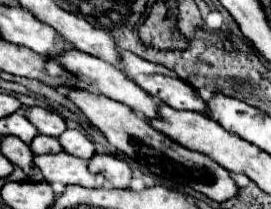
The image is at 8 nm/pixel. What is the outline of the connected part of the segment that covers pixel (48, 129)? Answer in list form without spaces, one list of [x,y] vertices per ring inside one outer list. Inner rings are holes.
[[[31,107],[29,111],[29,121],[39,129],[39,133],[49,135],[49,137],[59,137],[67,125],[65,119],[53,111],[47,111],[43,107]]]

